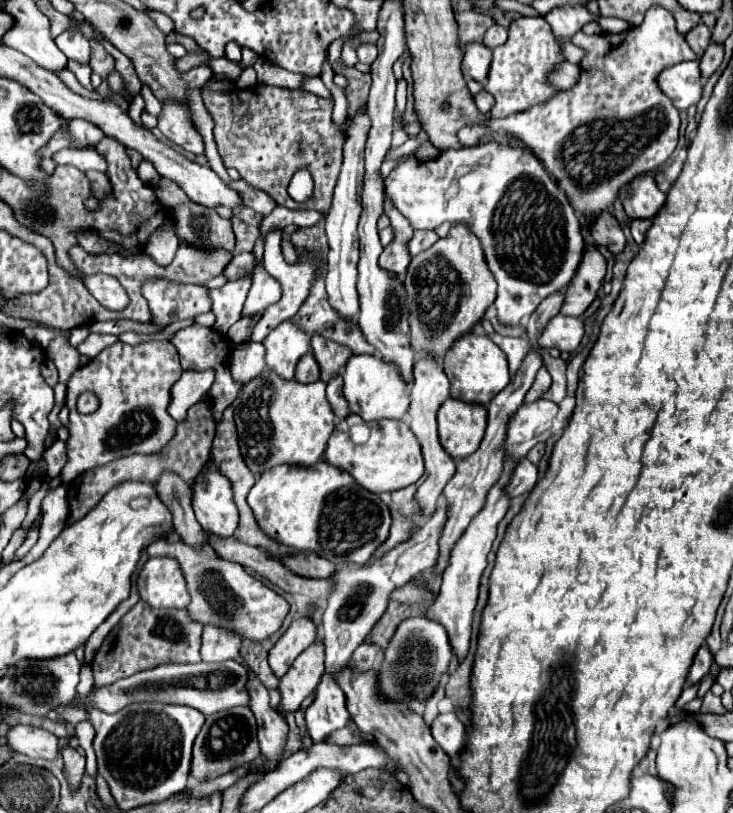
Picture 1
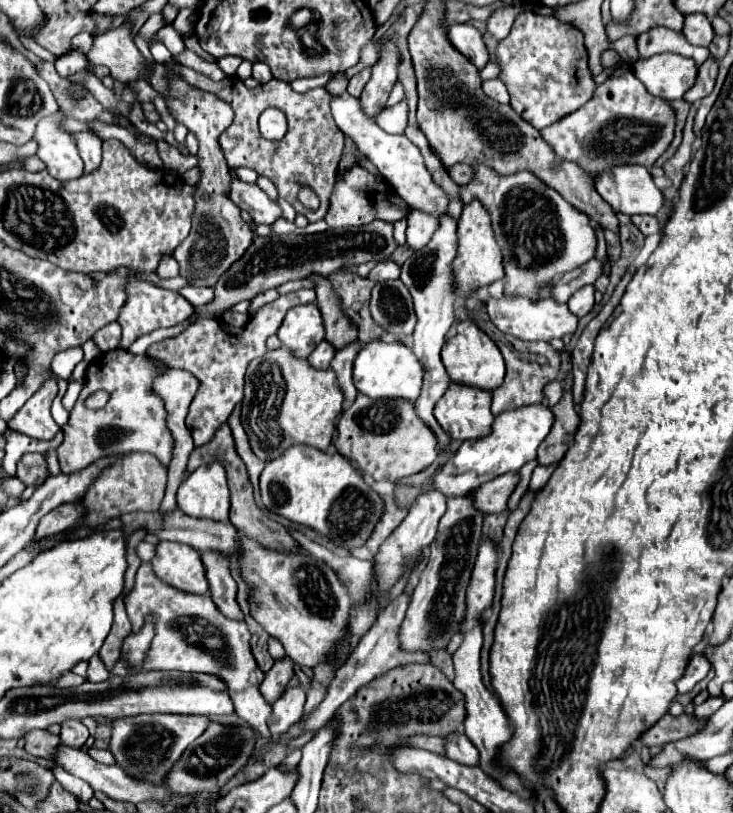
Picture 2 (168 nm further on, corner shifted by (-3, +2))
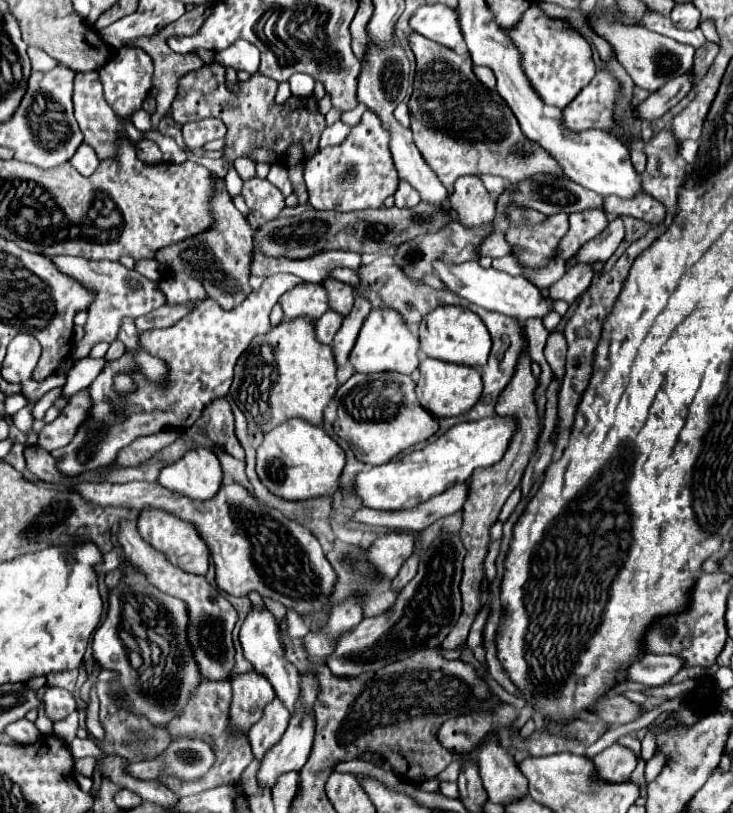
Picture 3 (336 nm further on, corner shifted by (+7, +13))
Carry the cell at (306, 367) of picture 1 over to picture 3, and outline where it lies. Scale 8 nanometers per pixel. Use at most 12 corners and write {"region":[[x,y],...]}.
{"region":[[328,310],[316,320],[316,338],[330,344],[342,326],[342,314]]}

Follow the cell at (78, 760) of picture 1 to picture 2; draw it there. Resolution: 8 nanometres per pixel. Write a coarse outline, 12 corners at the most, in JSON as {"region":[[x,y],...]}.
{"region":[[64,721],[60,741],[80,749],[88,739],[82,721]]}

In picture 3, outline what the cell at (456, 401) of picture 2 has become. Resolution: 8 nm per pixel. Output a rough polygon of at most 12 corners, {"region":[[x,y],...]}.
{"region":[[422,358],[416,398],[438,418],[480,400],[472,366]]}

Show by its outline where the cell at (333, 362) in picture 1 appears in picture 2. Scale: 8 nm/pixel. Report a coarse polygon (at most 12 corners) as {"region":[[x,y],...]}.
{"region":[[308,275],[318,295],[326,341],[340,351],[356,341],[356,329],[340,311],[330,281]]}

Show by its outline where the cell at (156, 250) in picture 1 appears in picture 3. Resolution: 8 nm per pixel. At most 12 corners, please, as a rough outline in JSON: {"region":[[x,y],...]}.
{"region":[[156,260],[136,262],[136,272],[158,280],[162,266]]}

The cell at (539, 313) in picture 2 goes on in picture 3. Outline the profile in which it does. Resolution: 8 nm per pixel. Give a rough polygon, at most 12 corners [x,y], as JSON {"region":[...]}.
{"region":[[476,260],[434,274],[460,298],[520,322],[552,304],[522,276]]}

